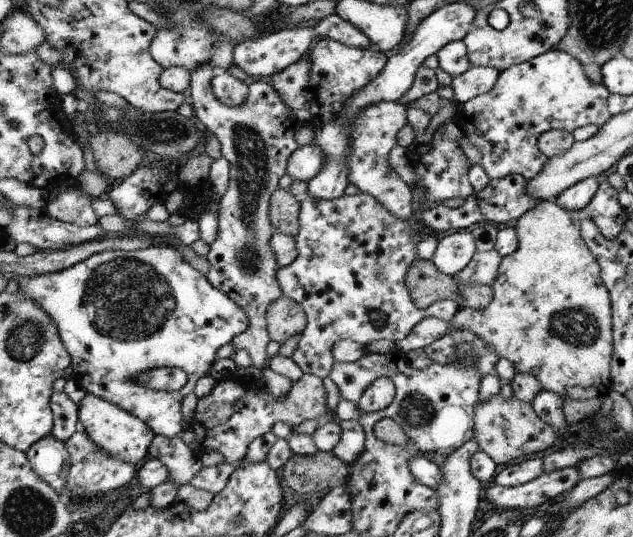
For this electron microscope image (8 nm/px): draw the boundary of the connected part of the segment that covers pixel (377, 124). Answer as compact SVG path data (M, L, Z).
M382 102L366 108L352 124L350 152L347 154L350 182L363 193L369 193L385 210L402 221L410 221L415 213L410 186L390 168L389 152L397 145L397 133L407 121L408 107L401 102Z

